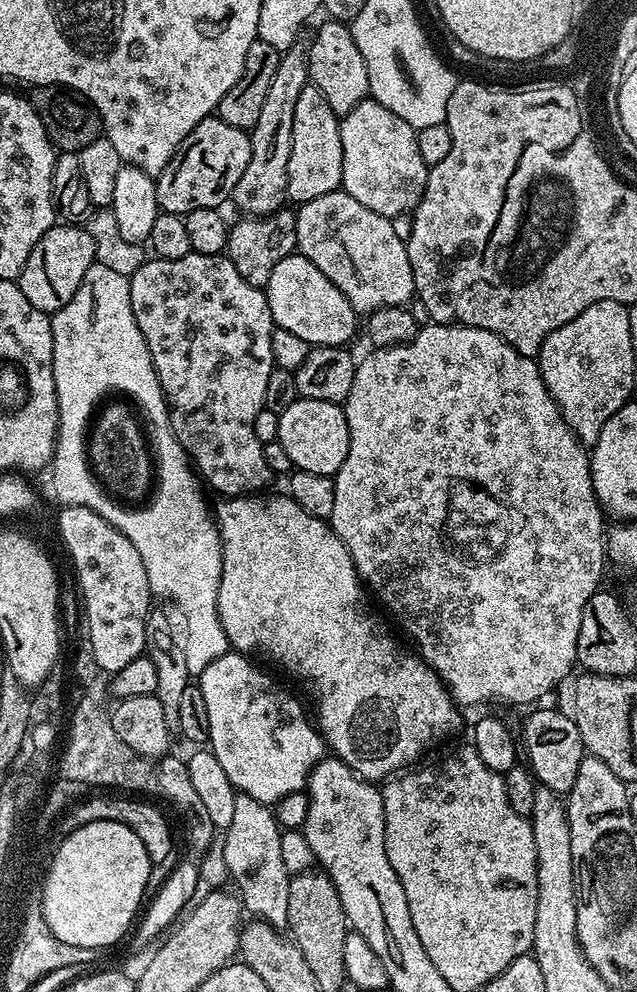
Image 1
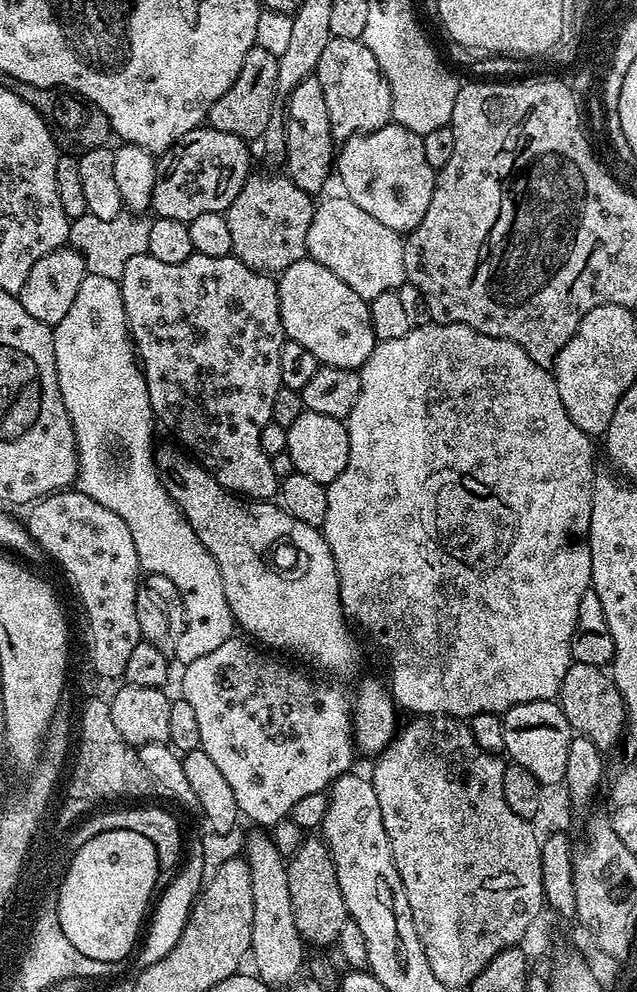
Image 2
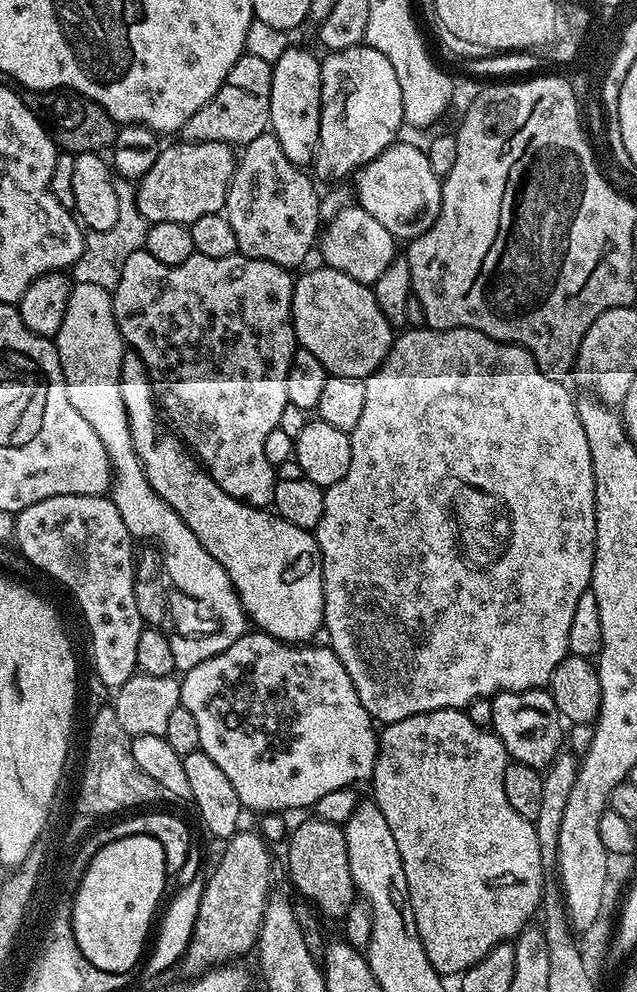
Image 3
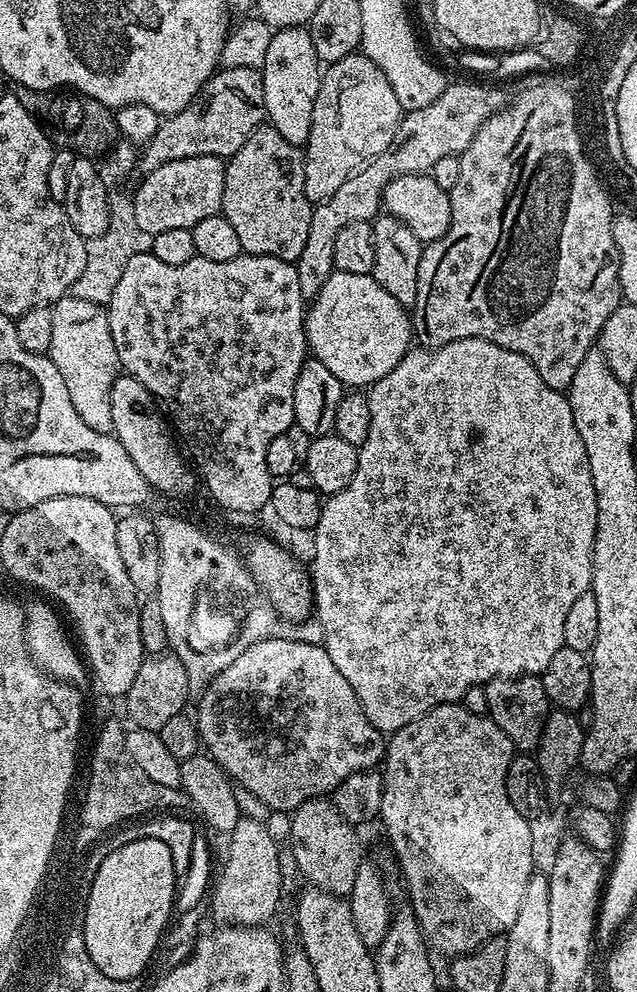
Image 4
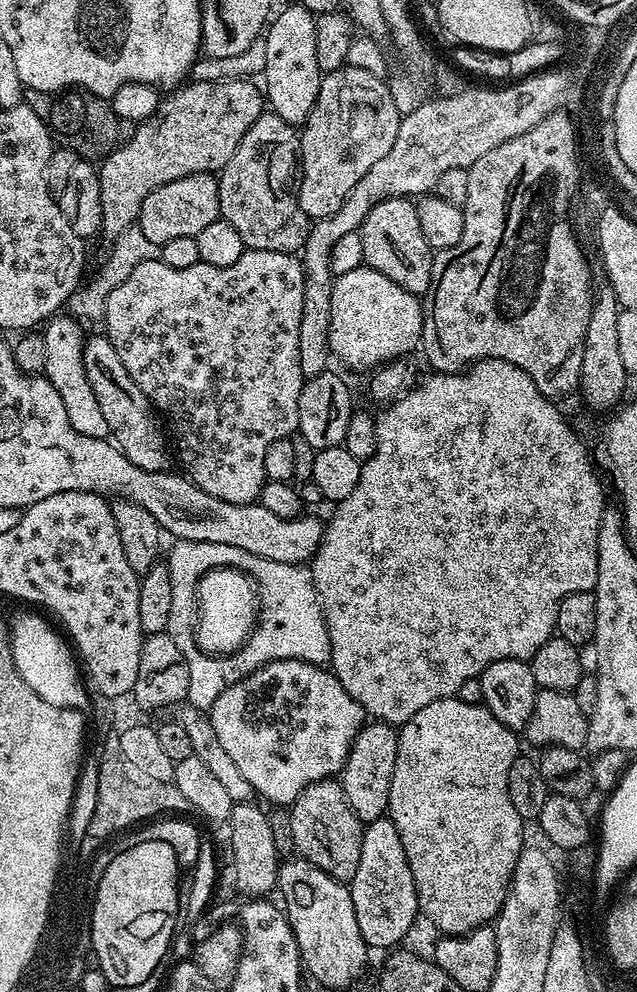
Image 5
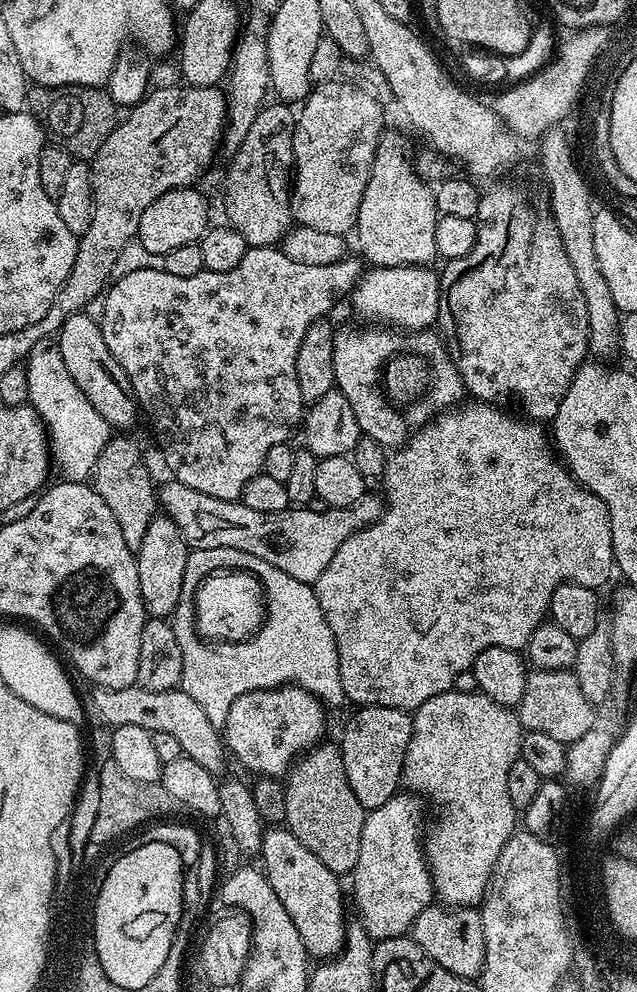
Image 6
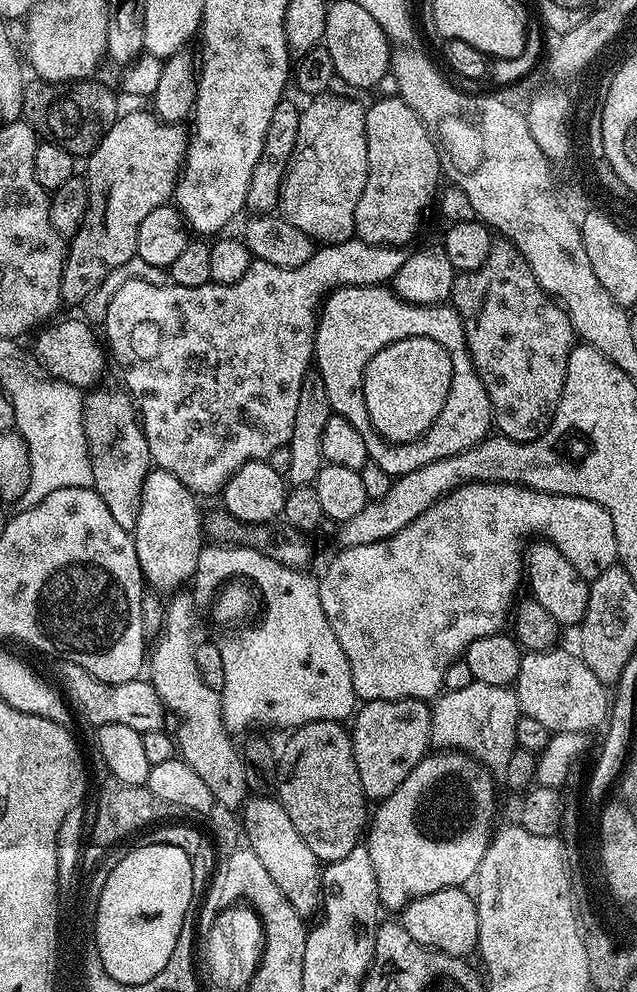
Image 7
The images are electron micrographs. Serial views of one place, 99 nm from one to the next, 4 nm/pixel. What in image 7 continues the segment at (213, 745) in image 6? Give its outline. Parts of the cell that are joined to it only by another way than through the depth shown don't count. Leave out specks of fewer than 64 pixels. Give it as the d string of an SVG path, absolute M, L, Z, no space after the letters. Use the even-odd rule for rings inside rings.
M64 662L59 666L61 667L60 676L64 679L65 686L72 691L73 697L71 696L71 699L74 701L74 704L74 699L76 699L77 705L75 704L75 707L78 709L78 712L78 707L80 707L81 714L84 715L90 723L92 723L92 726L99 726L101 724L117 724L118 726L130 726L134 730L138 730L143 733L165 727L168 710L161 696L156 690L154 690L151 681L137 678L130 682L122 682L121 684L107 684L98 678L94 678L86 670L82 670L82 666L78 666L77 664Z

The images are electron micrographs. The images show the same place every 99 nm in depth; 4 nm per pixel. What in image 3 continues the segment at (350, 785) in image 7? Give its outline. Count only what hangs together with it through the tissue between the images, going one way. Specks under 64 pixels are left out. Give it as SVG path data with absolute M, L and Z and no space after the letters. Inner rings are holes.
M309 818L302 821L296 829L291 829L287 844L288 876L292 879L293 886L305 896L301 897L321 917L343 918L358 900L354 878L350 874L350 858L346 852L343 827L325 820Z

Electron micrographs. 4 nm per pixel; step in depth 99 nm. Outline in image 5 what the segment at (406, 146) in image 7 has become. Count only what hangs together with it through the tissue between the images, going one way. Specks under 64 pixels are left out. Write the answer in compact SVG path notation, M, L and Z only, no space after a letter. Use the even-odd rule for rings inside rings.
M395 196L378 202L378 206L366 214L359 233L367 267L378 270L378 274L386 274L390 282L398 282L402 290L415 296L423 297L431 289L434 252L424 237L419 207L411 199Z

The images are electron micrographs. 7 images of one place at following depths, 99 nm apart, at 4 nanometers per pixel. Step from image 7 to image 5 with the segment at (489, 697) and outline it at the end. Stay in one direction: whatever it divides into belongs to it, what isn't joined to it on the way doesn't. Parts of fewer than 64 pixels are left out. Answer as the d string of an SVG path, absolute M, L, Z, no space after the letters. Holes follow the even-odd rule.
M447 696L444 700L430 702L430 706L422 706L422 710L414 714L414 718L399 725L396 733L398 758L394 758L394 778L390 778L390 798L386 813L387 819L392 820L398 830L398 838L402 838L402 850L406 850L406 862L410 862L410 874L414 874L414 886L418 893L423 919L428 919L437 928L437 933L445 936L465 936L472 929L479 928L481 924L495 921L496 915L504 904L504 896L508 893L508 883L512 881L514 866L526 844L524 841L526 822L514 810L510 792L507 789L510 768L522 752L521 741L513 729L502 726L502 722L498 722L498 718L494 718L492 711L484 707L483 703L467 704L466 701L460 699L456 696Z

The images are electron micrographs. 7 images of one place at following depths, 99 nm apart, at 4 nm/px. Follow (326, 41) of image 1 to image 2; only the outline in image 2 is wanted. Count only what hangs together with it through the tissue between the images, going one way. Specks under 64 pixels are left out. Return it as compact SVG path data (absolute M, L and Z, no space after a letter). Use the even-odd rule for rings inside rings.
M332 37L330 42L326 42L326 47L318 57L314 75L318 78L318 86L322 86L322 94L326 94L326 114L330 114L333 141L343 142L359 132L373 132L389 123L392 115L392 95L374 54L370 54L363 39Z

